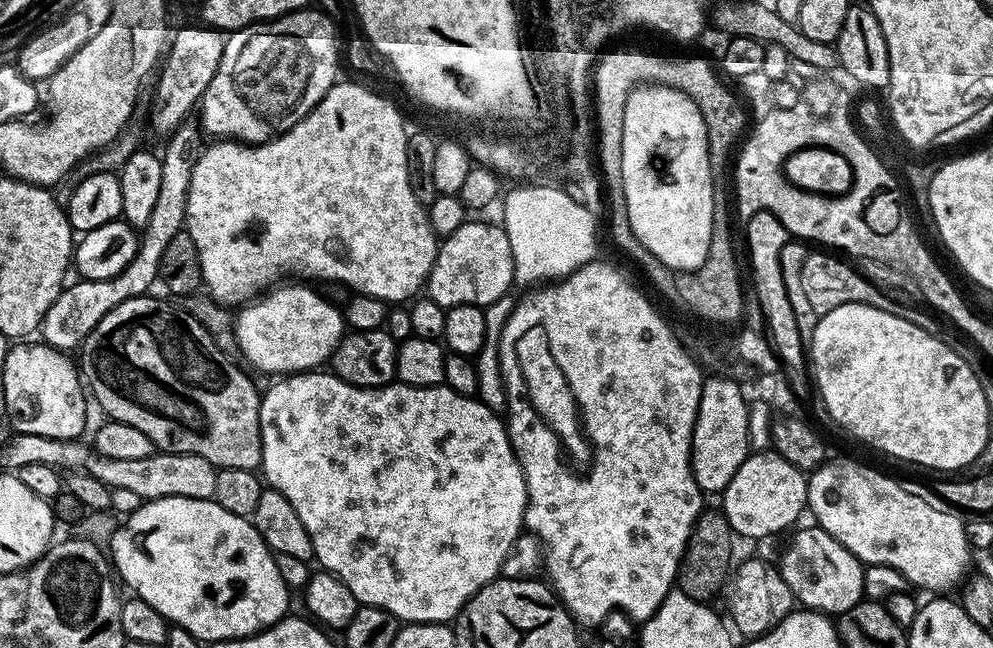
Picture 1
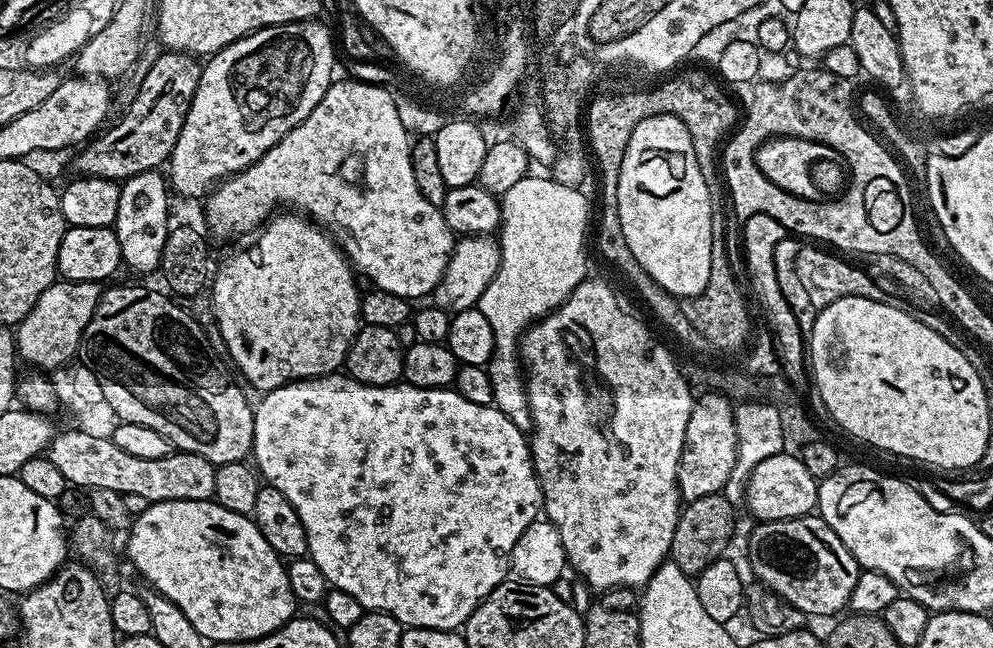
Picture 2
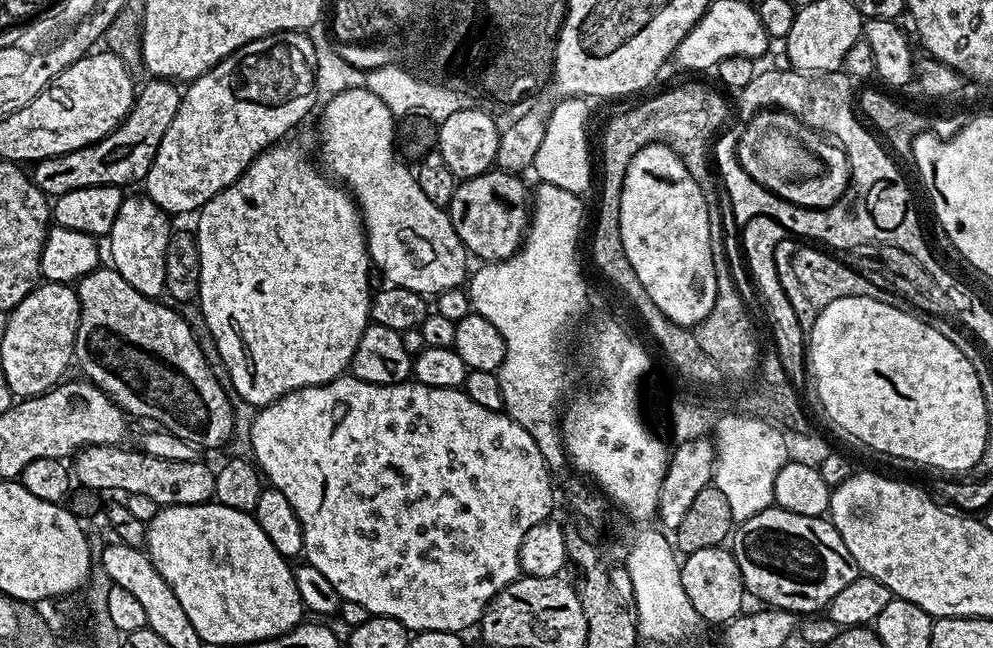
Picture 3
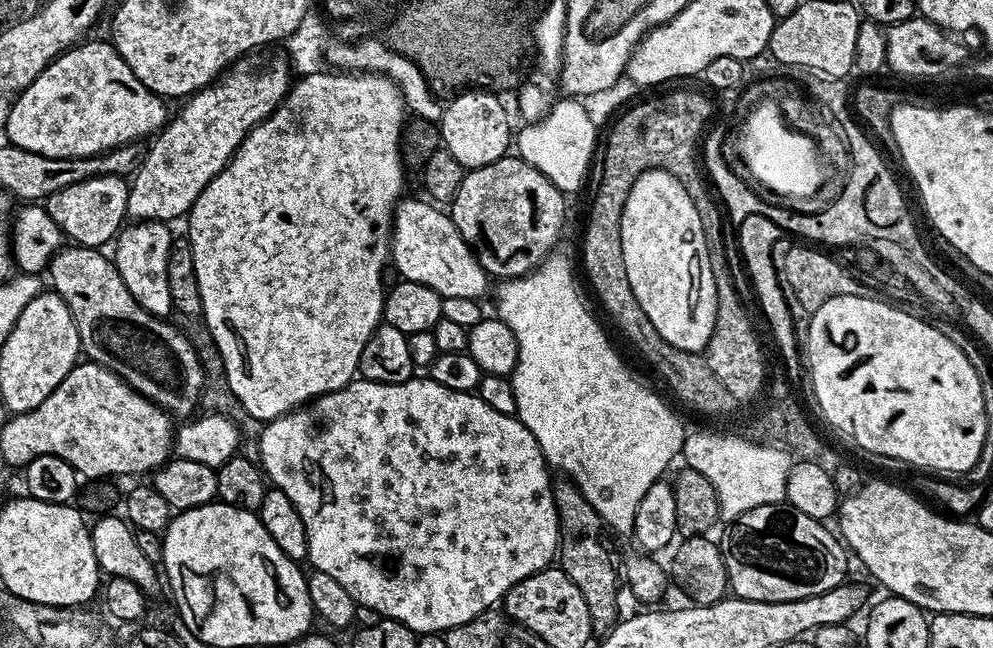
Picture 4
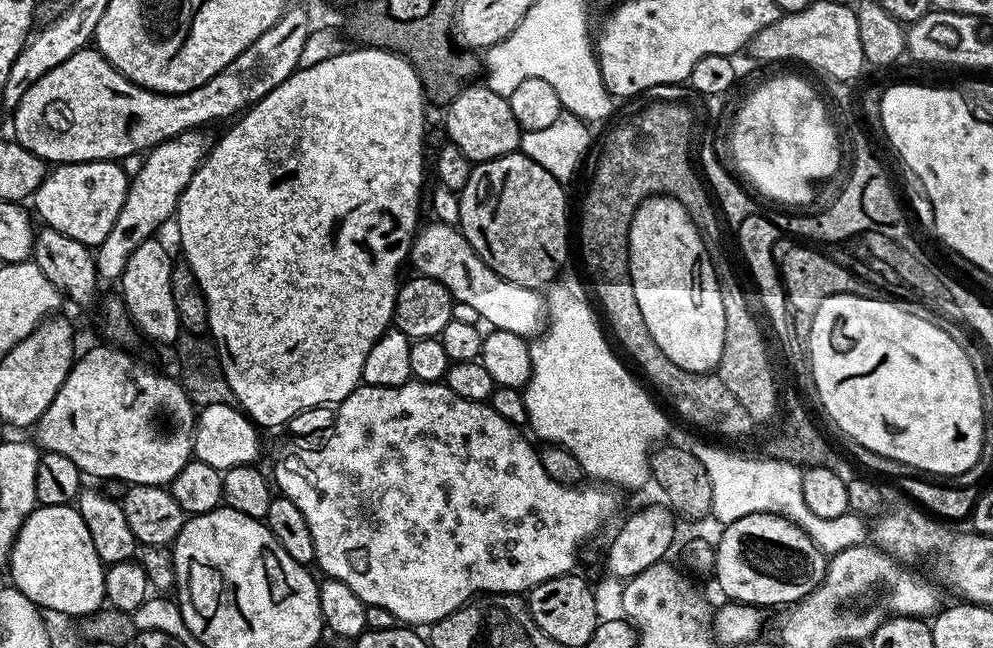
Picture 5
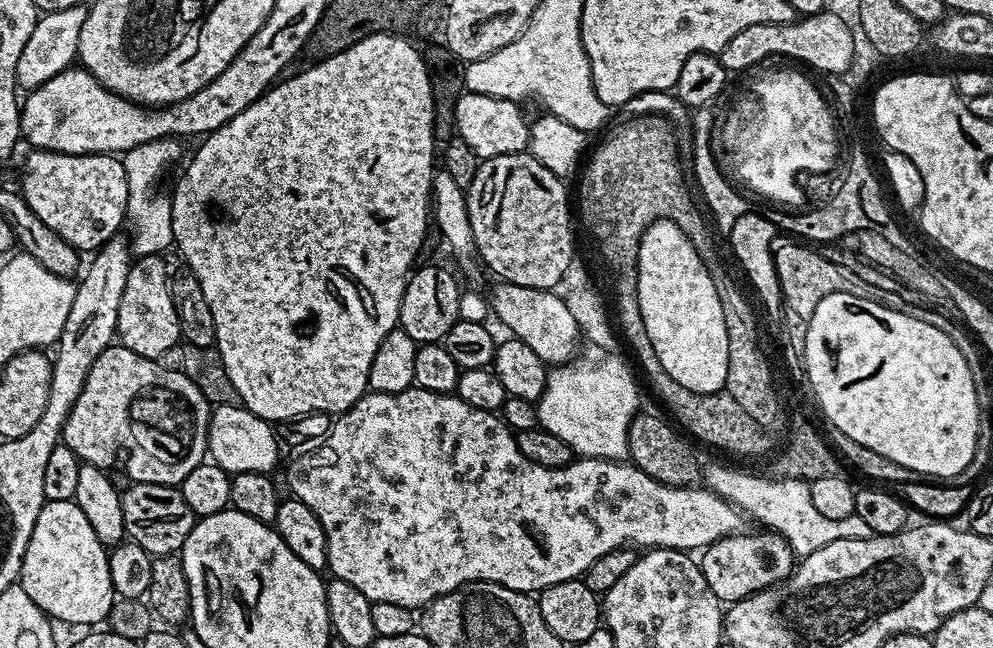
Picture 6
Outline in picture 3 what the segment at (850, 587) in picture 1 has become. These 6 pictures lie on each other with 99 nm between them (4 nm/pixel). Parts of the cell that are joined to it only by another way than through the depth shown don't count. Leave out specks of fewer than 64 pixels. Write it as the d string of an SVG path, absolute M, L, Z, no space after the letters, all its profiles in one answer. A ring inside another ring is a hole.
M775 506L764 508L749 520L740 522L730 537L730 551L741 570L747 595L757 596L761 600L761 605L780 608L783 612L819 613L827 609L834 594L850 586L850 582L854 582L854 578L861 575L859 566L854 562L854 554L846 550L846 542L842 542L842 534L838 534L831 519L824 516L794 514L790 510Z

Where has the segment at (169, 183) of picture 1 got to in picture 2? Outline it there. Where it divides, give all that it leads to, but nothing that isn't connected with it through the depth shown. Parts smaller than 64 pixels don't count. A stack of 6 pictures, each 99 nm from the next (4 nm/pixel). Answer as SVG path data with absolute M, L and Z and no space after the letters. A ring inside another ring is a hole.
M57 279L46 291L38 298L38 302L34 302L34 306L30 310L30 314L26 314L26 318L21 320L14 328L14 352L17 357L20 356L28 364L33 364L33 369L53 370L61 365L69 363L77 355L80 339L86 330L86 326L90 322L90 318L94 314L94 310L100 301L102 288L95 280L66 280Z

